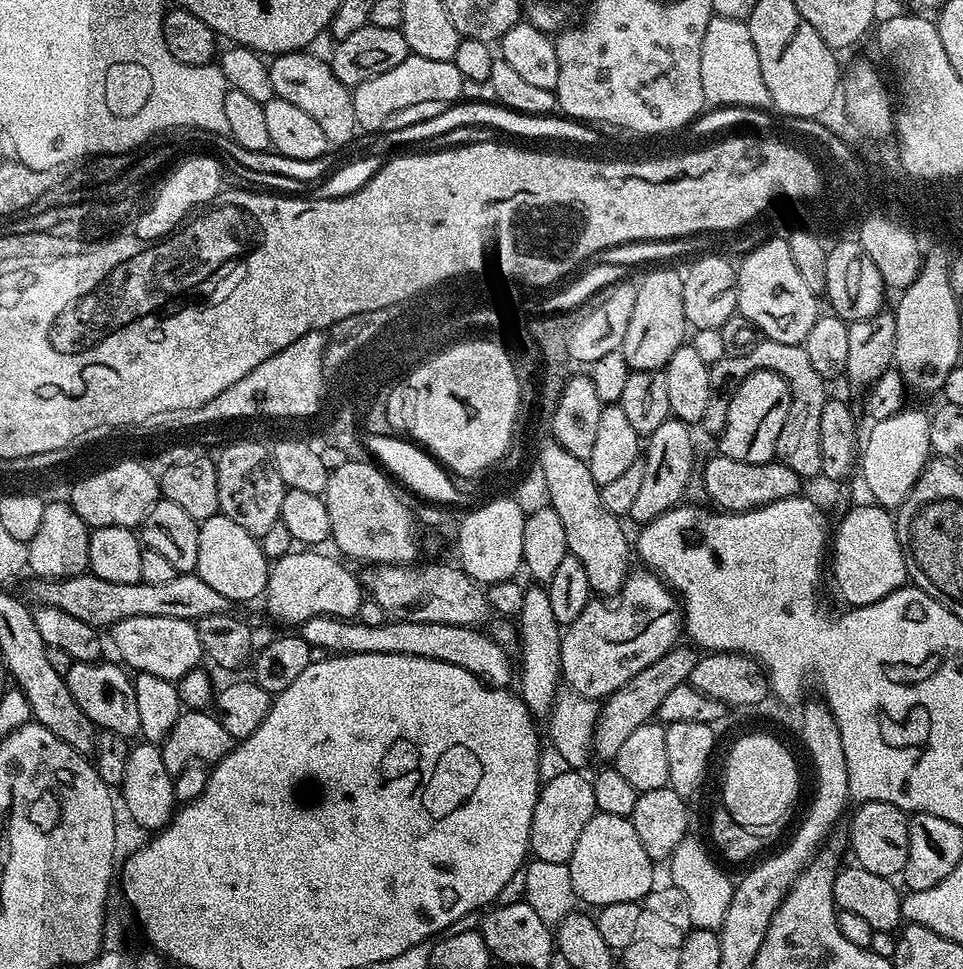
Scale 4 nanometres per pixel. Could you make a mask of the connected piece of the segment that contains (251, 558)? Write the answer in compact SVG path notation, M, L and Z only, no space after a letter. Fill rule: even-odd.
M217 514L199 521L200 533L198 534L198 562L196 563L195 575L206 582L213 590L218 590L229 602L236 600L256 600L265 595L268 586L268 570L270 567L269 557L266 555L263 543L259 539L255 540L252 532L242 530L238 522L230 522L223 514Z

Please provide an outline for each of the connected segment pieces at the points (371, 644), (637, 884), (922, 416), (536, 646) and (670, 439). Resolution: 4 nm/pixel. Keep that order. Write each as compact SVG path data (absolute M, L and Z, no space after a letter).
M315 616L299 625L298 634L314 650L321 648L324 654L406 654L418 658L434 658L438 662L450 662L450 666L462 666L470 674L479 676L485 684L494 688L508 688L514 680L514 660L508 657L509 649L488 636L479 627L439 624L438 622L414 622L389 619L382 626L366 626L334 616Z
M597 812L592 816L590 822L586 822L586 827L582 829L582 834L578 838L578 846L574 846L574 854L569 858L567 866L577 901L585 900L588 904L596 904L595 906L631 900L640 902L654 888L654 883L652 883L654 862L646 854L646 850L642 850L642 842L638 842L638 834L634 834L634 826L627 816L605 812Z
M905 406L898 414L885 420L875 421L868 432L868 437L863 437L862 451L858 456L858 472L864 475L864 484L873 501L881 508L895 510L902 501L908 497L914 482L922 474L930 457L933 455L930 442L931 415L920 408Z
M528 586L525 587L524 594L523 607L518 617L520 623L520 628L518 624L518 649L521 650L520 660L518 656L518 684L520 680L518 695L524 705L532 711L533 717L544 718L551 713L552 705L556 703L556 697L562 688L560 670L562 626L554 618L547 587Z
M670 418L654 430L650 437L652 444L652 460L647 465L645 481L642 488L635 497L631 510L631 519L637 520L637 525L649 524L654 518L658 518L662 513L677 507L684 496L684 491L688 488L688 479L692 476L692 432L693 429L680 420Z

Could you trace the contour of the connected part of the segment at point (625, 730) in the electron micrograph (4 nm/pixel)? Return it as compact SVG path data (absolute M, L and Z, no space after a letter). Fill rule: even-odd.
M677 646L671 648L658 662L650 662L646 670L638 670L630 682L626 682L599 705L600 717L596 719L596 729L592 735L592 751L595 759L600 762L615 761L618 749L625 744L627 736L638 726L649 723L656 716L658 706L662 706L662 698L674 690L674 686L691 681L692 671L698 659L695 647Z

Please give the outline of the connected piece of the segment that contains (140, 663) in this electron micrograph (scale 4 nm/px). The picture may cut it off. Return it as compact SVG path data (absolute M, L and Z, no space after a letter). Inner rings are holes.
M149 616L122 618L122 622L112 625L110 635L117 654L121 656L119 659L133 673L145 672L154 674L154 678L178 682L187 672L197 671L201 667L200 660L205 659L202 642L199 641L199 630L190 620Z

